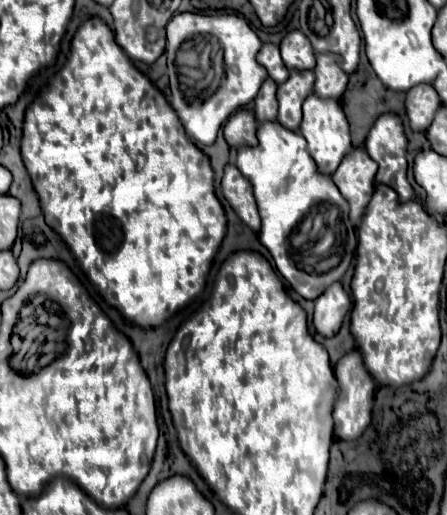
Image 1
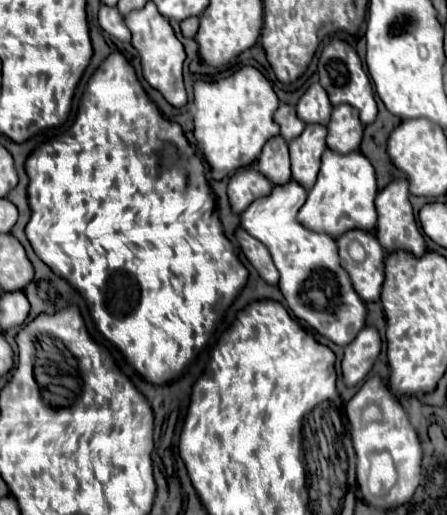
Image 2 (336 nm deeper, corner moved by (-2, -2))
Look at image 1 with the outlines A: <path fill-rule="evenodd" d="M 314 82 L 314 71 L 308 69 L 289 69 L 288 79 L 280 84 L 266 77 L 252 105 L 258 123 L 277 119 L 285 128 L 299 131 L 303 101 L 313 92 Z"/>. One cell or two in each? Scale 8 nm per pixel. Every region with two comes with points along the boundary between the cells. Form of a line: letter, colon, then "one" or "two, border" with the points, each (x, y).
A: two, border (277, 84), (277, 101), (277, 118)

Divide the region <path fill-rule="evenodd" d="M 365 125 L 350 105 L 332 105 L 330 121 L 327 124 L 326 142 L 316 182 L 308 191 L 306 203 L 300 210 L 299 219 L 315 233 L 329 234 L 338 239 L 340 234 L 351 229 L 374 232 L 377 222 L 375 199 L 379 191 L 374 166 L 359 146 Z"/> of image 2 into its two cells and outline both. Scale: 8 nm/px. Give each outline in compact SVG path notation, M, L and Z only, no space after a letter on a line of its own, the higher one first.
M332 105L330 121L327 124L327 147L346 154L359 150L365 125L350 105Z
M327 147L321 157L316 182L300 210L300 222L315 233L329 234L335 239L351 229L374 232L377 222L375 199L379 191L376 181L374 166L360 149L341 154Z

